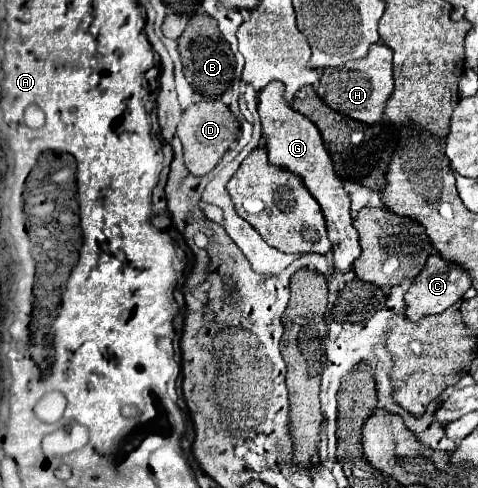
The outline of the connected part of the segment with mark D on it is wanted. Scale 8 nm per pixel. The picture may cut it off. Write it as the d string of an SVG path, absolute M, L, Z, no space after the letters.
M201 101L201 103L195 103L183 111L183 117L177 125L177 137L183 143L185 167L193 175L207 175L219 163L223 153L237 141L239 121L229 111L229 107L223 105L221 101Z

